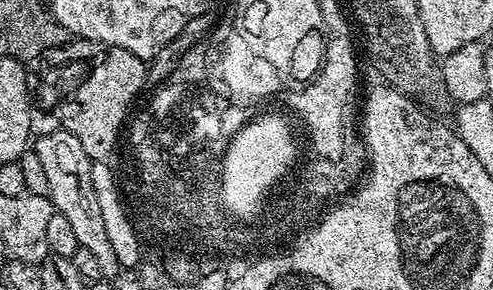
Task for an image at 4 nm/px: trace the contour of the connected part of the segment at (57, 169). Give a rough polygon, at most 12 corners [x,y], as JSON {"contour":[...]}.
{"contour":[[60,128],[34,142],[55,211],[105,272],[120,268],[92,162]]}

